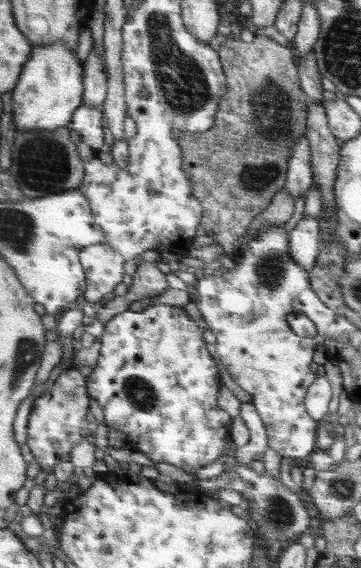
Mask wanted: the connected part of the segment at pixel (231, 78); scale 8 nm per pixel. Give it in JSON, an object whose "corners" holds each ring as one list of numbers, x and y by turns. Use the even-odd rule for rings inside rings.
{"corners":[[256,35,253,42,242,45,235,36,222,43,219,56,223,56,222,68,227,68,227,96,223,97,223,108,219,109,219,124,211,132,202,132,201,140,191,140,189,131,178,134,178,144,183,148,184,169,190,178,192,193,202,206,201,226,206,236,213,238,227,256,234,258,234,248,239,237,246,236,254,220,270,206,271,199,286,183,287,161,292,146,306,134,309,104,312,98,299,88,300,76,293,62,293,52,281,44]]}

